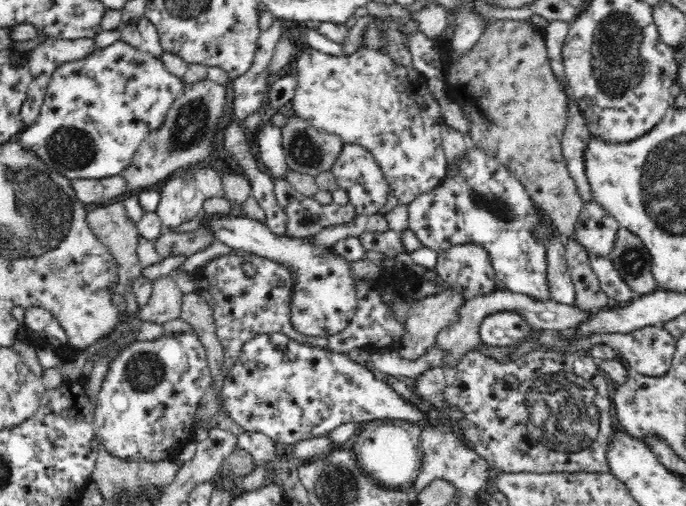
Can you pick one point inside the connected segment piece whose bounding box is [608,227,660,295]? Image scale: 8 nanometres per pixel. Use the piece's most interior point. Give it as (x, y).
(631, 259)

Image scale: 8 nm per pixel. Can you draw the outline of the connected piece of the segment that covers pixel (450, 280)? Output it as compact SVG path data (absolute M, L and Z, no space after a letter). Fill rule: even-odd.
M459 244L449 247L448 250L440 251L435 270L448 287L461 292L463 298L490 294L495 291L497 286L488 251L485 251L480 245Z

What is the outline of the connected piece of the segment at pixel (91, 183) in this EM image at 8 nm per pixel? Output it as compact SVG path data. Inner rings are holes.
M121 174L103 179L73 179L71 182L78 200L83 204L100 202L105 205L128 190L126 179Z

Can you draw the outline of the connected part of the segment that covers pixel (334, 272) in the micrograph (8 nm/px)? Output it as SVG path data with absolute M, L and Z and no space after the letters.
M247 216L212 219L207 226L226 246L270 259L294 273L288 313L292 327L302 338L334 336L342 332L354 318L359 303L357 277L352 273L350 262L332 246L324 247L315 242L316 234L304 238L277 235L264 222Z

